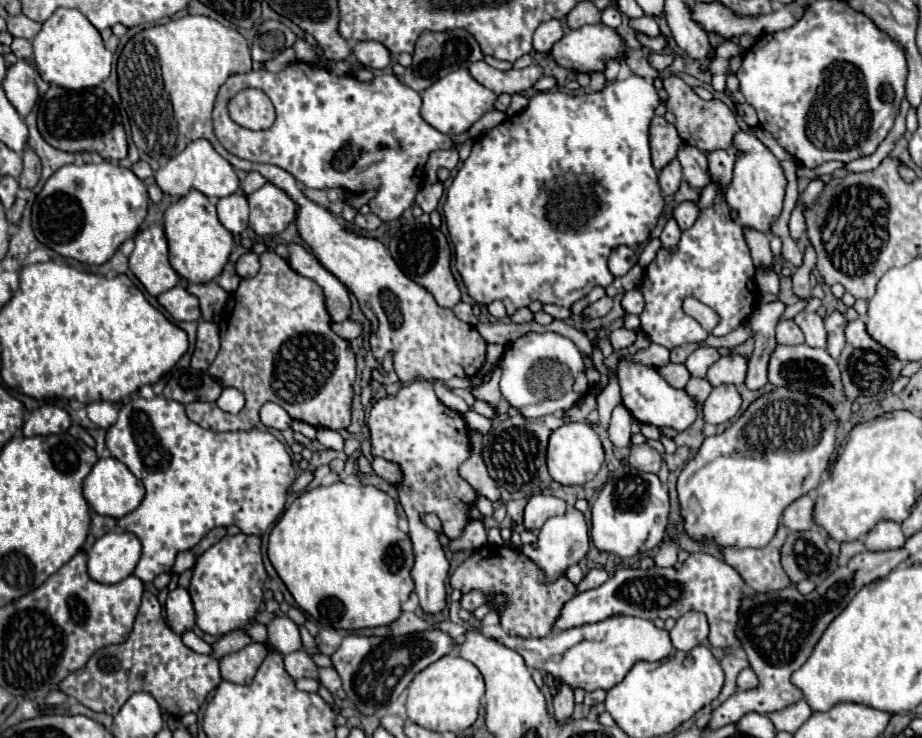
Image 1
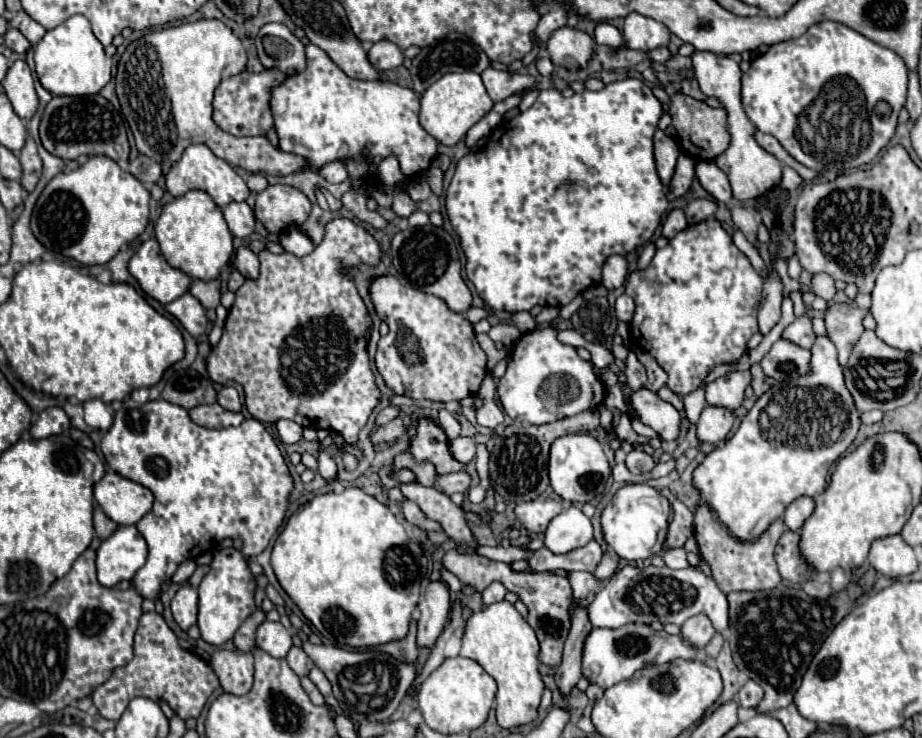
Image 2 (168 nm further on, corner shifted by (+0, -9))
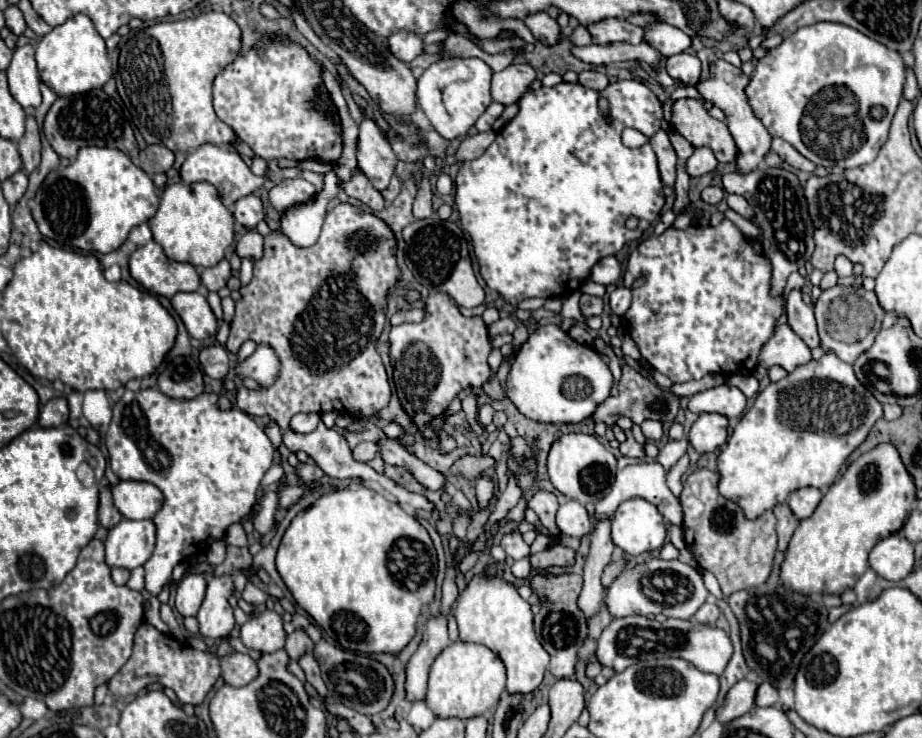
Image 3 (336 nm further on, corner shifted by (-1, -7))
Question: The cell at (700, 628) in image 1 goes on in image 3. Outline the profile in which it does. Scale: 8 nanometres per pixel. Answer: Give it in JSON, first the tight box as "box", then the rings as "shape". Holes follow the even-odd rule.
{"box":[694,603,720,625],"shape":[[[704,603],[704,605],[696,611],[694,619],[696,619],[696,621],[700,621],[700,623],[714,625],[714,623],[716,623],[716,619],[718,619],[718,615],[720,615],[720,609],[718,609],[718,605],[716,605],[716,603]]]}

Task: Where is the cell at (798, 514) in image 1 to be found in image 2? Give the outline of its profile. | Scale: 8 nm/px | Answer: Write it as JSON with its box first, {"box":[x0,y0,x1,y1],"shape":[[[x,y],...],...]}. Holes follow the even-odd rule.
{"box":[783,497,815,531],"shape":[[[799,497],[799,499],[795,499],[795,501],[785,509],[783,521],[785,521],[787,529],[799,531],[799,529],[803,527],[803,523],[809,519],[809,515],[813,513],[813,507],[815,507],[815,503],[813,503],[811,497]]]}

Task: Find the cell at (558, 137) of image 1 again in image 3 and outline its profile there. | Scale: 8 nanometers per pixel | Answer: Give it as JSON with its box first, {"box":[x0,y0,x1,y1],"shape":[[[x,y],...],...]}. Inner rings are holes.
{"box":[456,79,664,305],"shape":[[[630,79],[630,81],[616,81],[610,83],[602,93],[594,93],[594,89],[582,87],[582,85],[574,85],[574,83],[560,83],[556,87],[540,87],[540,89],[528,89],[526,95],[520,99],[518,103],[518,113],[516,117],[502,129],[496,133],[494,143],[484,151],[482,157],[466,161],[456,177],[456,205],[460,211],[460,219],[462,219],[462,227],[472,235],[472,245],[474,245],[474,253],[476,259],[480,263],[480,273],[484,277],[484,281],[488,283],[490,289],[498,291],[510,305],[518,305],[522,299],[528,297],[566,297],[572,291],[578,291],[582,287],[582,283],[588,279],[590,269],[604,257],[604,255],[616,255],[624,243],[632,241],[632,239],[640,239],[642,233],[650,227],[650,223],[660,215],[660,209],[664,205],[664,197],[662,197],[662,183],[660,183],[660,175],[658,175],[658,167],[656,167],[656,155],[652,151],[652,145],[646,143],[638,149],[628,149],[626,145],[622,145],[622,131],[626,127],[638,129],[640,133],[644,133],[648,139],[660,129],[660,121],[662,121],[662,105],[656,99],[656,95],[640,81]],[[598,97],[606,97],[610,103],[610,111],[612,111],[612,119],[614,123],[608,125],[604,121],[604,117],[598,111]],[[630,215],[636,215],[640,219],[640,225],[630,231],[626,229],[626,219]]]}

